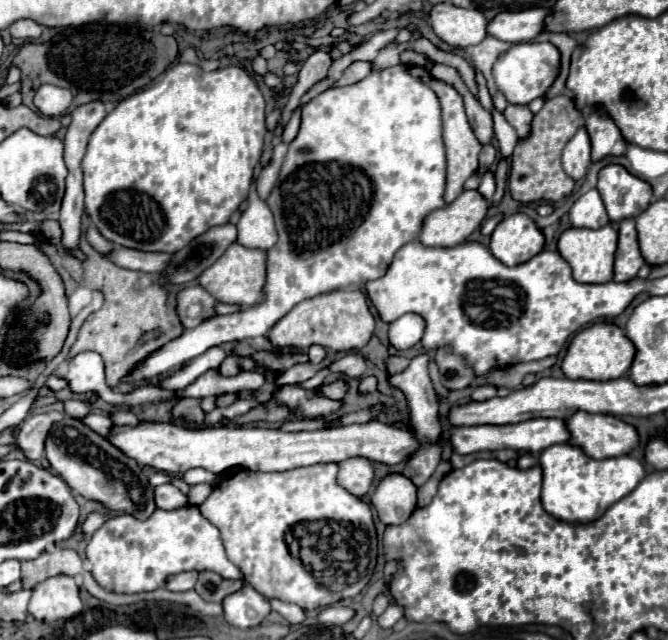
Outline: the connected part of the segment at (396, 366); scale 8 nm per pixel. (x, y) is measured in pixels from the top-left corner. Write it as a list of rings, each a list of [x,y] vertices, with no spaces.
[[[388,357],[386,367],[388,367],[388,373],[390,373],[390,375],[402,373],[402,371],[408,367],[408,359],[404,359],[404,357]]]

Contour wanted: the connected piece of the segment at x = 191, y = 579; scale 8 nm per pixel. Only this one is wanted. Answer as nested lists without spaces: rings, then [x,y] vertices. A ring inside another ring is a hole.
[[[196,571],[170,575],[170,577],[166,579],[164,587],[166,587],[166,589],[170,589],[170,591],[188,591],[188,589],[192,589],[192,587],[194,587],[196,577],[198,577],[198,573],[196,573]]]

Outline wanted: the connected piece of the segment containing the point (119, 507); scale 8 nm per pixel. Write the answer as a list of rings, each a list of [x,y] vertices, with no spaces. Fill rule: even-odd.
[[[64,417],[50,427],[46,437],[46,459],[76,493],[84,495],[86,499],[100,501],[112,511],[124,511],[138,519],[148,519],[156,509],[154,491],[144,469],[78,419]]]

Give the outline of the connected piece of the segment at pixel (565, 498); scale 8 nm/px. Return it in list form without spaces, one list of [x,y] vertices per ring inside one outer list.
[[[562,443],[552,445],[540,453],[540,467],[544,475],[542,503],[556,519],[570,523],[588,523],[598,519],[612,503],[628,495],[646,475],[644,463],[634,455],[620,455],[608,459],[592,459],[582,449]]]

